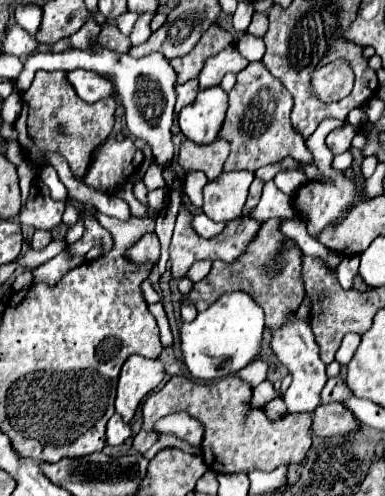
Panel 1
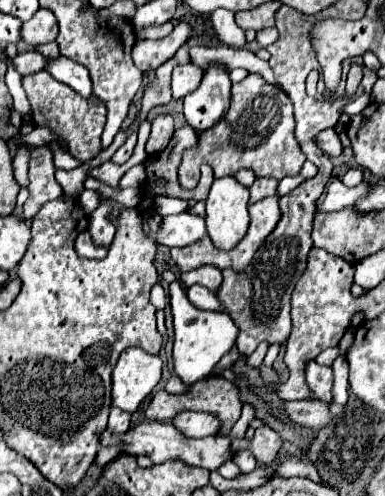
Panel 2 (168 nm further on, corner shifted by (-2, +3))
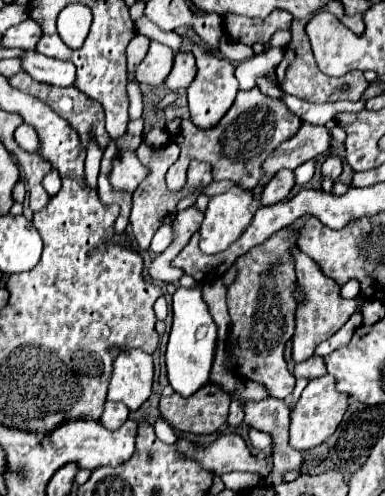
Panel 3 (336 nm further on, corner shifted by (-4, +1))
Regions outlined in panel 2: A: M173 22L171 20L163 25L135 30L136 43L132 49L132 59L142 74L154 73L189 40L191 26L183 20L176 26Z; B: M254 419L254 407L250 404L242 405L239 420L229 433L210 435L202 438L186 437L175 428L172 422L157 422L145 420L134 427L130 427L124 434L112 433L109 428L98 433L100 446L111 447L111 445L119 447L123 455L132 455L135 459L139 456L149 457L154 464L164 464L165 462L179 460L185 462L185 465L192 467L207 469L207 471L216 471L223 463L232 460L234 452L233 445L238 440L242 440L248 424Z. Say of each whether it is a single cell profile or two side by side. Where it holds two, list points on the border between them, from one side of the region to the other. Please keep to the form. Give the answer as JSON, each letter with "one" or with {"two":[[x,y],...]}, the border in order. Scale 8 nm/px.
{"A":{"two":[[175,28],[165,36],[155,40],[136,40]]},"B":"one"}

